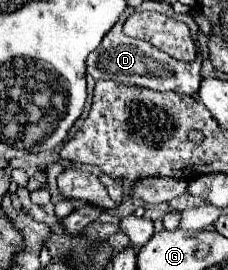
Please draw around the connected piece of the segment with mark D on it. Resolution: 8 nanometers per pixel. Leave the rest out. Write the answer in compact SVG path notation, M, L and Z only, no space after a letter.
M120 18L112 26L112 30L102 38L102 44L94 52L90 52L90 56L86 60L86 72L94 80L114 80L114 82L120 82L120 84L150 88L150 90L156 90L156 92L174 90L174 92L186 94L186 96L192 96L192 94L198 92L200 78L202 78L201 57L197 57L192 62L176 60L176 58L168 56L166 52L162 52L158 48L152 48L144 40L134 40L134 38L126 36L122 32L122 24L124 24L124 18Z

